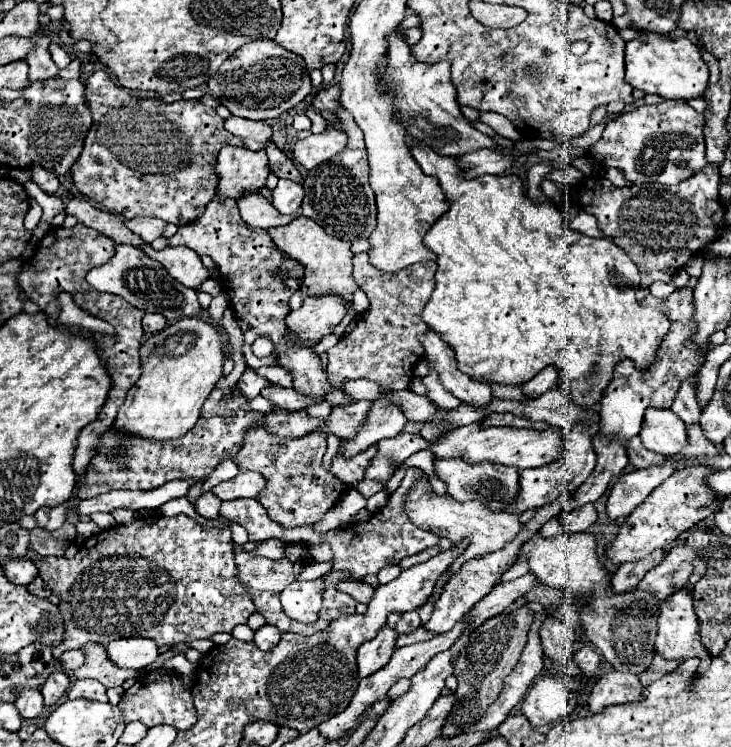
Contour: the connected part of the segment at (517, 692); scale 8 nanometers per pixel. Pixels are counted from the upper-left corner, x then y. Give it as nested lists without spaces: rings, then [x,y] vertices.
[[[545,612],[535,614],[535,622],[529,630],[529,638],[527,638],[525,650],[521,654],[521,660],[517,662],[513,672],[505,678],[505,684],[503,684],[499,698],[491,704],[491,708],[487,708],[483,720],[471,730],[495,730],[507,718],[507,714],[513,710],[513,706],[523,700],[523,696],[527,694],[527,688],[531,686],[535,676],[541,672],[543,648],[539,644],[539,636],[537,636],[539,616],[545,616]]]

